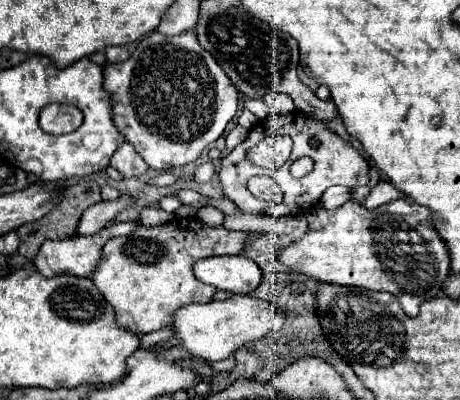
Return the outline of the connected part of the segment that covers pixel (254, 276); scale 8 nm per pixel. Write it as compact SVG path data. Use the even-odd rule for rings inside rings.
M243 254L197 260L193 272L199 282L231 294L251 294L261 282L261 270Z

